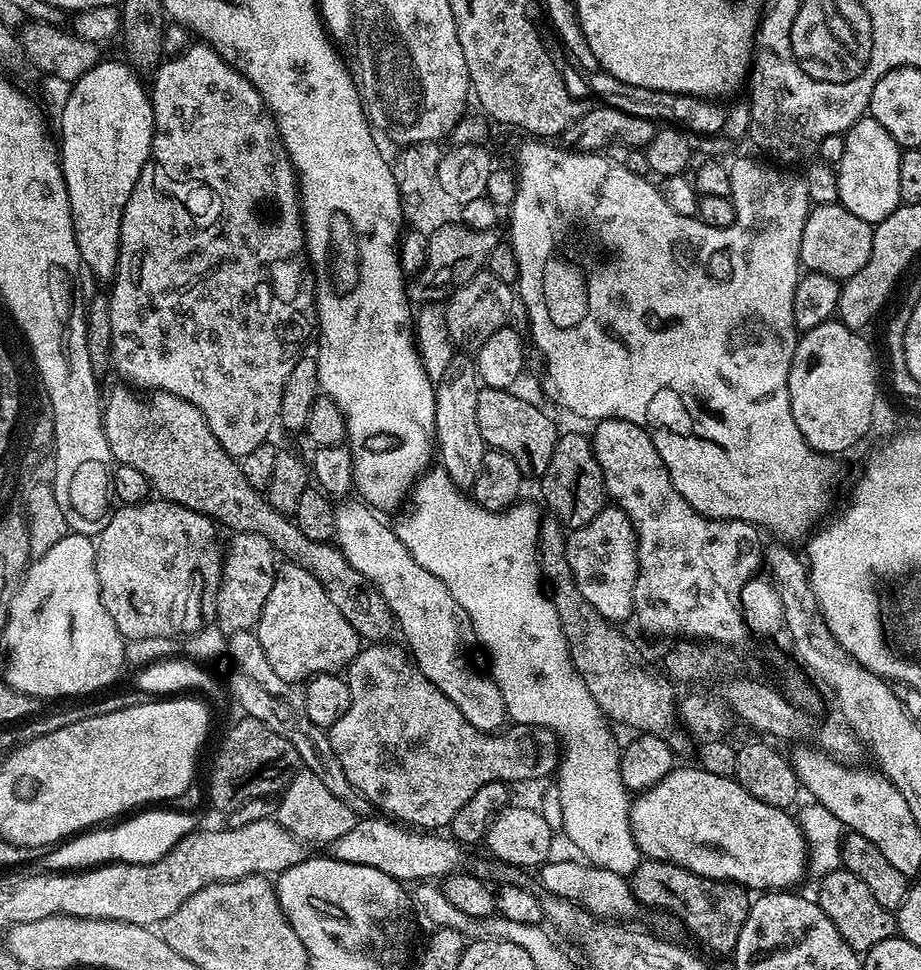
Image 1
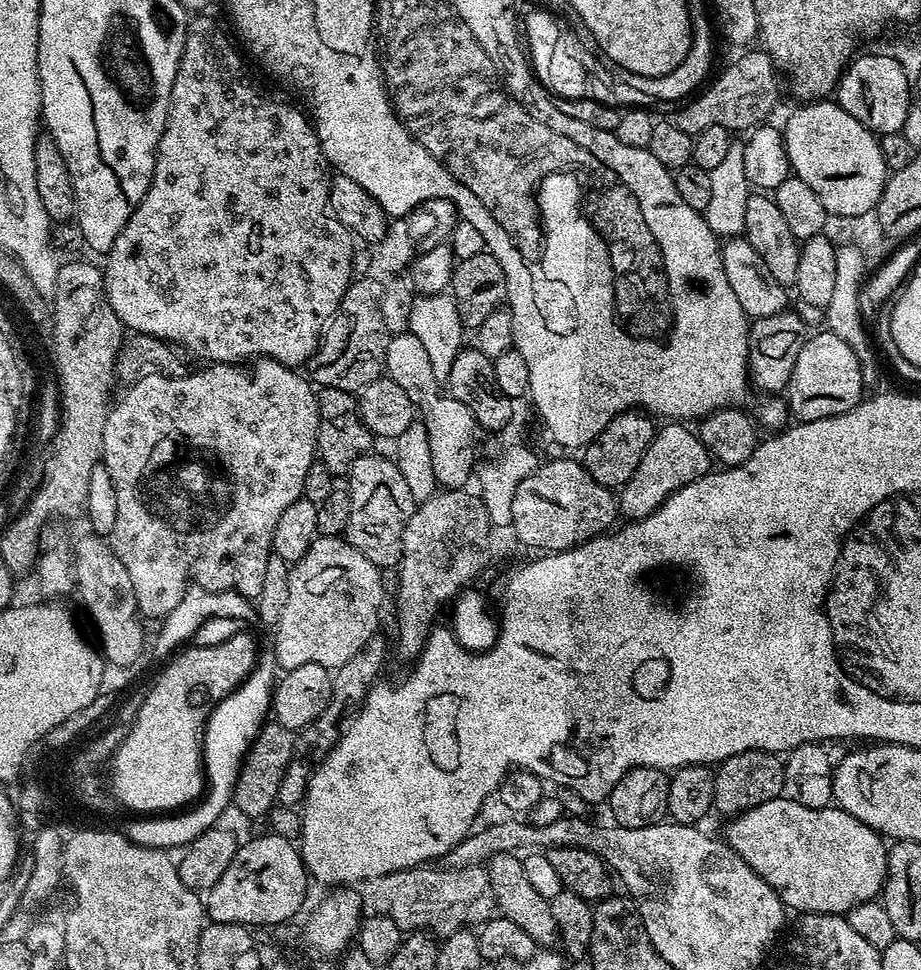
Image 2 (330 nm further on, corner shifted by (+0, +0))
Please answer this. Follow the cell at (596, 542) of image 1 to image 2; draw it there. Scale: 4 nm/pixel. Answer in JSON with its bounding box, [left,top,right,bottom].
[618,422,714,521]

